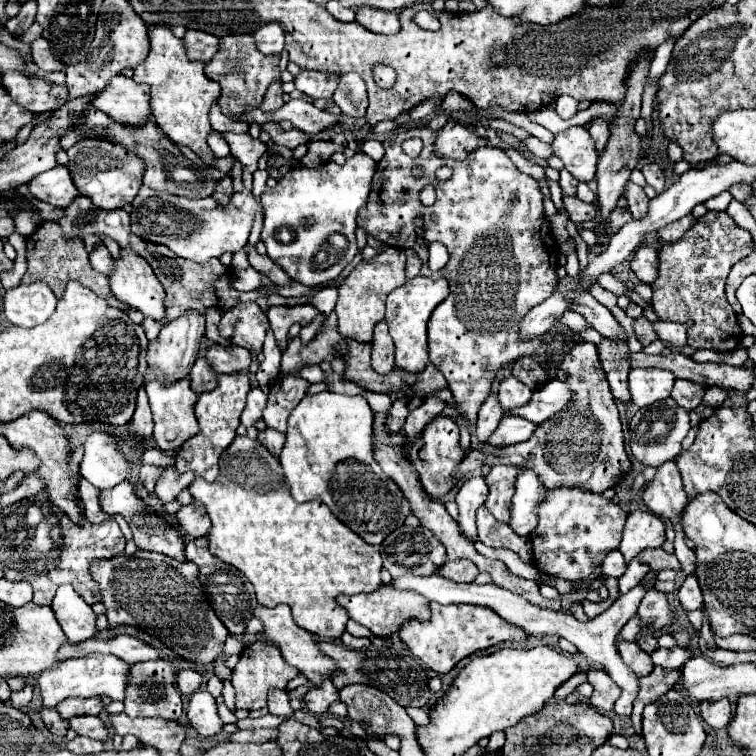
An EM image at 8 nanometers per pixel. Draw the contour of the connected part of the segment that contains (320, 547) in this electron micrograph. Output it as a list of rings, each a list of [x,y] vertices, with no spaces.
[[[246,435],[236,437],[220,457],[220,475],[216,477],[216,481],[208,483],[196,477],[196,481],[188,489],[196,501],[206,505],[212,519],[212,529],[208,533],[210,553],[248,577],[262,607],[276,607],[280,603],[288,605],[298,627],[316,633],[322,639],[340,639],[346,631],[346,623],[350,617],[336,603],[338,595],[376,591],[376,587],[382,585],[380,551],[362,541],[352,529],[338,521],[322,501],[294,501],[278,457],[268,453],[268,449],[256,439],[250,439]]]

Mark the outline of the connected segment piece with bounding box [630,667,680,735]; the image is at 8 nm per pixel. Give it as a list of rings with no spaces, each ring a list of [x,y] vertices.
[[[654,667],[654,671],[648,677],[640,677],[640,691],[638,699],[634,703],[634,711],[630,715],[632,727],[636,735],[642,735],[642,711],[646,705],[656,703],[664,693],[676,687],[676,681],[680,679],[680,671],[676,669],[664,669],[664,667]]]

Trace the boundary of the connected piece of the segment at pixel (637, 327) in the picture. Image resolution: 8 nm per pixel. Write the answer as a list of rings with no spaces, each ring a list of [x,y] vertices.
[[[638,317],[636,323],[634,323],[634,331],[636,331],[636,337],[642,345],[650,345],[652,341],[658,339],[656,331],[652,329],[652,323],[646,319],[646,317]]]

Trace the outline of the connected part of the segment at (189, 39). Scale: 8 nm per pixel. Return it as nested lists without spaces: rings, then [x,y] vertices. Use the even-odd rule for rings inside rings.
[[[186,31],[182,41],[184,41],[190,61],[208,63],[214,57],[214,53],[218,51],[218,39],[204,31]]]

